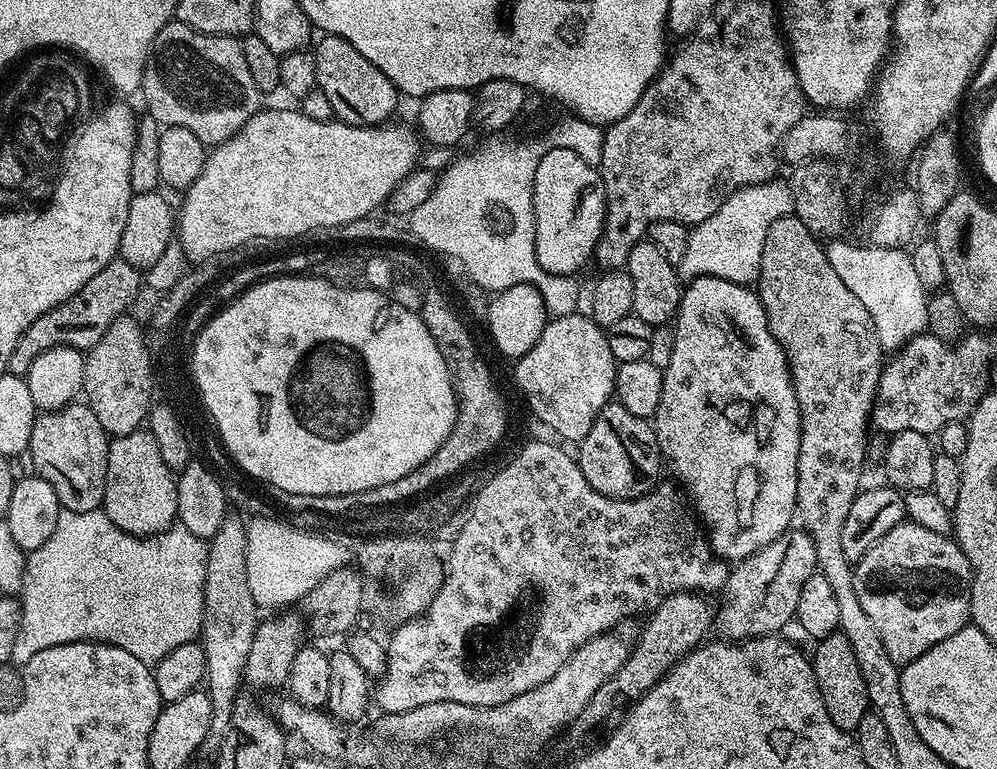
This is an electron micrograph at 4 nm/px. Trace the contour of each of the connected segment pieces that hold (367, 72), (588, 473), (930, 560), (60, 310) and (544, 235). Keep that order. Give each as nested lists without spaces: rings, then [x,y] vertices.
[[[327,34],[315,41],[314,55],[316,57],[316,86],[319,92],[330,98],[330,106],[337,121],[345,124],[358,124],[361,128],[374,128],[389,123],[396,112],[396,87],[370,62],[362,58],[350,42],[340,36]]]
[[[609,402],[598,418],[594,418],[590,430],[578,444],[581,474],[594,491],[611,496],[613,500],[632,500],[643,496],[649,487],[648,476],[639,458],[628,449],[628,444],[636,444],[640,440],[640,428],[636,424],[639,423],[634,422],[634,417],[619,402]]]
[[[911,522],[894,526],[894,530],[886,533],[854,564],[854,590],[858,594],[858,602],[862,602],[866,618],[874,622],[874,630],[878,630],[882,646],[886,646],[886,654],[890,654],[897,666],[909,664],[914,658],[926,654],[930,646],[938,646],[942,638],[958,634],[958,630],[969,623],[972,614],[971,579],[970,562],[951,535],[926,530],[926,526]]]
[[[119,258],[111,260],[78,294],[66,298],[58,306],[46,310],[29,328],[18,338],[18,346],[14,346],[14,354],[10,354],[8,372],[14,376],[27,377],[30,366],[34,366],[34,358],[38,354],[46,354],[46,350],[66,346],[87,350],[97,344],[110,330],[110,326],[119,316],[129,311],[132,299],[140,292],[141,273],[131,268],[125,260]]]
[[[552,148],[538,162],[538,170],[534,174],[532,187],[532,205],[534,206],[534,226],[536,227],[536,257],[538,266],[551,276],[571,277],[587,260],[593,259],[596,243],[604,229],[604,183],[599,171],[592,168],[585,157],[569,148]]]

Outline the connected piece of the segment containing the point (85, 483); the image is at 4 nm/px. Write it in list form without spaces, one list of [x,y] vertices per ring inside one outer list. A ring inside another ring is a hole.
[[[73,402],[56,412],[37,415],[26,452],[32,455],[35,475],[54,486],[61,509],[94,512],[103,505],[106,494],[109,443],[108,432],[102,430],[102,422],[88,403]]]

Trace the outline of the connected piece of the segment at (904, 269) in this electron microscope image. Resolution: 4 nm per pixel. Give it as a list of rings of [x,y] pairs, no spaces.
[[[844,238],[833,239],[826,248],[828,261],[838,278],[846,282],[850,294],[866,306],[881,349],[899,350],[907,340],[927,329],[929,293],[922,286],[911,255],[904,248],[877,248],[865,244],[847,244]]]

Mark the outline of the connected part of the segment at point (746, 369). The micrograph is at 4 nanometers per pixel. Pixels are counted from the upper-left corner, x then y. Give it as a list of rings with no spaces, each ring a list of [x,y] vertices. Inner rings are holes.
[[[698,276],[689,279],[686,287],[681,291],[680,305],[676,307],[674,354],[670,354],[670,362],[663,368],[662,398],[658,402],[658,410],[654,417],[656,444],[660,447],[661,454],[672,463],[672,468],[676,471],[677,476],[675,479],[683,485],[686,492],[686,487],[688,487],[687,495],[690,500],[690,495],[692,495],[691,503],[706,529],[711,551],[728,562],[739,562],[746,559],[747,556],[753,556],[756,549],[761,547],[762,542],[777,540],[782,533],[789,531],[791,524],[788,523],[797,515],[798,478],[796,475],[800,453],[800,407],[796,397],[796,388],[792,384],[792,370],[788,362],[788,354],[776,340],[770,323],[770,312],[764,308],[767,308],[765,301],[761,300],[751,287],[713,276]]]

